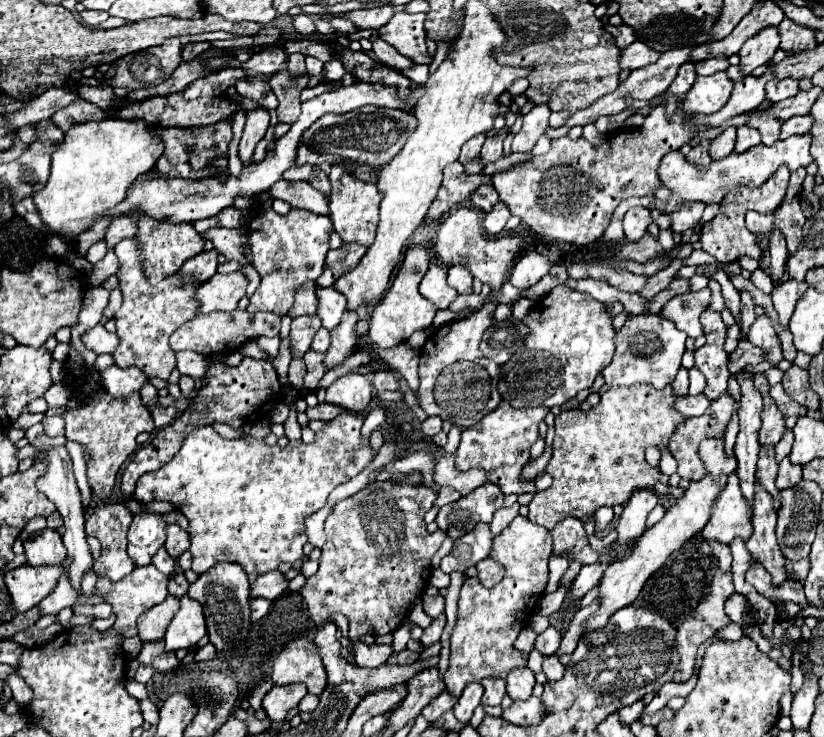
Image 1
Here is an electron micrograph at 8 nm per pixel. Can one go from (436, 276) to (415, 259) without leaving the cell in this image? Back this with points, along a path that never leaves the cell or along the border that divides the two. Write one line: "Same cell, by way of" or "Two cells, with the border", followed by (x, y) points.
Two cells, with the border (433, 261), (430, 269), (420, 282), (419, 291), (437, 310)

